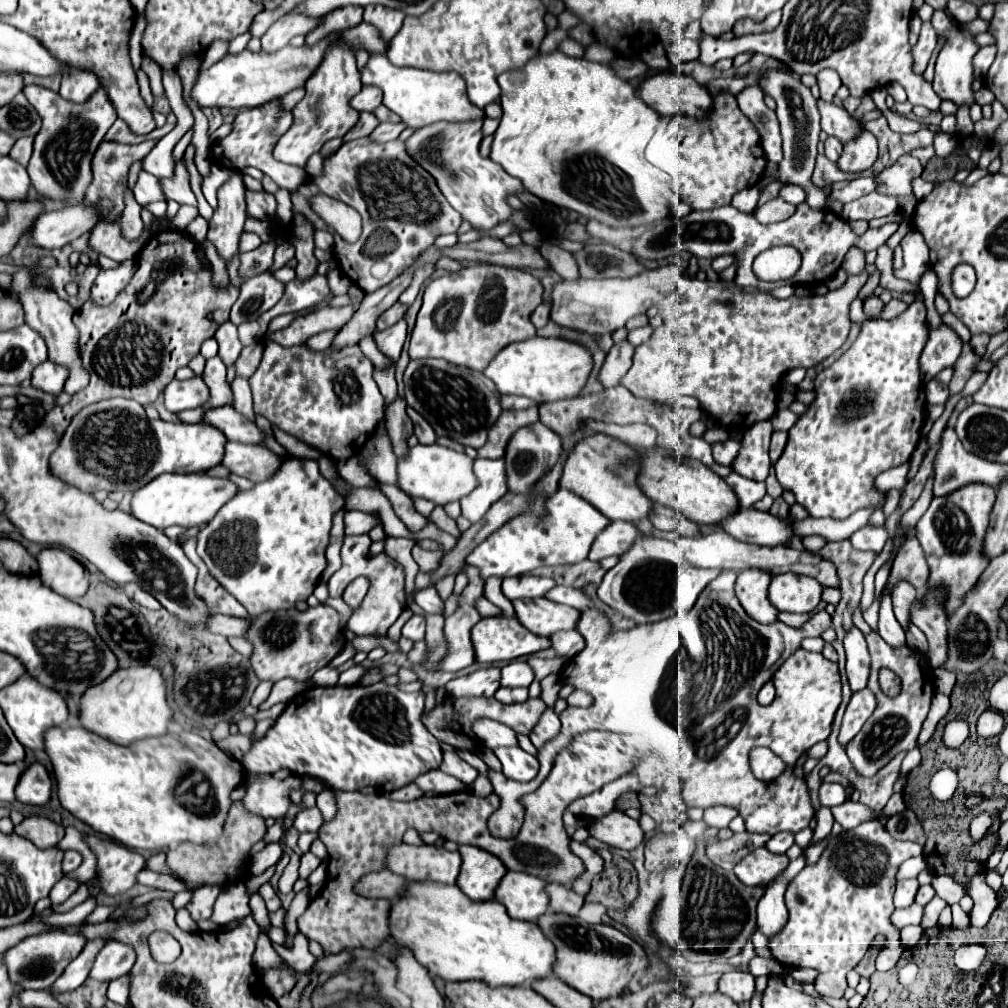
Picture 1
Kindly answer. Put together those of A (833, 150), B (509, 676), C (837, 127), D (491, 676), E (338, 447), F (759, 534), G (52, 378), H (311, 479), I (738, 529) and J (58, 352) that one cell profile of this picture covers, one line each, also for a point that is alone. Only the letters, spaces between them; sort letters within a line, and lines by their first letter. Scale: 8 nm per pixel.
A
B
C
D
E
F I
G
H
J

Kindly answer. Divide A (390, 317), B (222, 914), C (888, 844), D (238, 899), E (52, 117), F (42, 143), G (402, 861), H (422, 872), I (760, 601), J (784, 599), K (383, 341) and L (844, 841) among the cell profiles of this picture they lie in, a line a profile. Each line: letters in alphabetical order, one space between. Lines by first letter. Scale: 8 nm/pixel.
A
B D
C L
E F
G H
I
J
K

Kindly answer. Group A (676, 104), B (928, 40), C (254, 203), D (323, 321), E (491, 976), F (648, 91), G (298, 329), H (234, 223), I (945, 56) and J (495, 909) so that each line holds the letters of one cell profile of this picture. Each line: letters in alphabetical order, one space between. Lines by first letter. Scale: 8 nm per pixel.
A F
B
C
D G
E J
H
I

